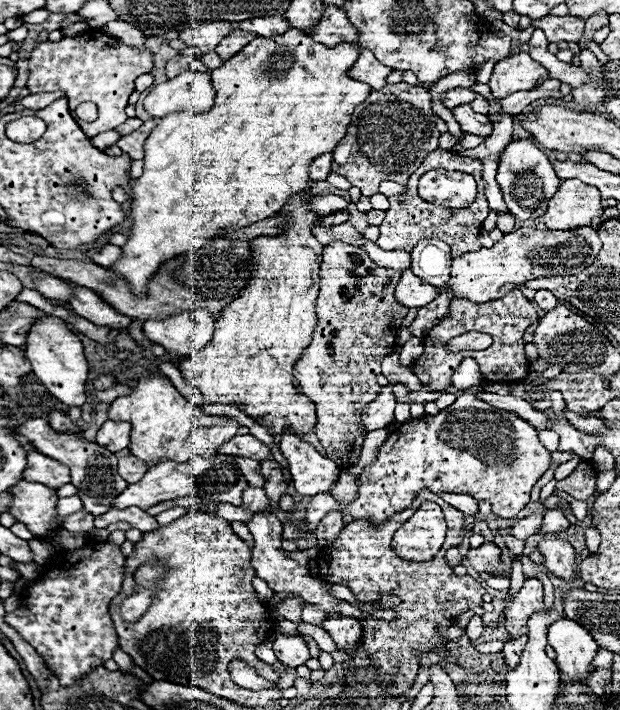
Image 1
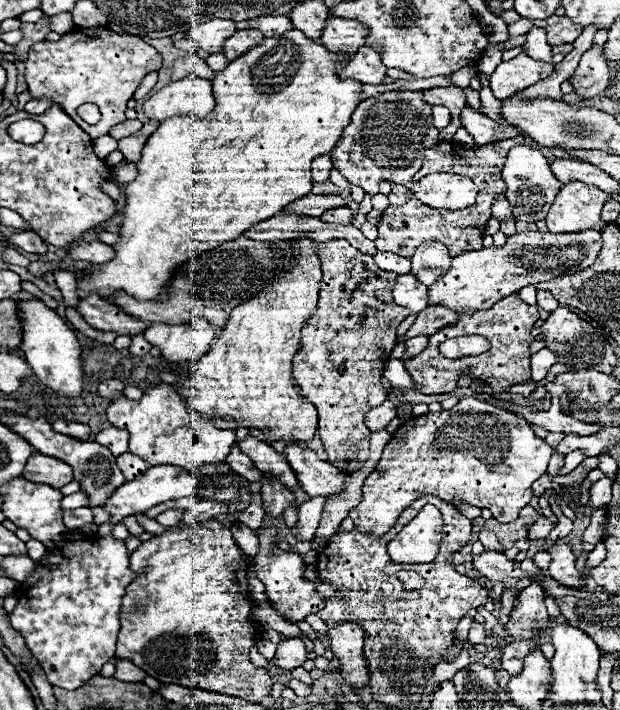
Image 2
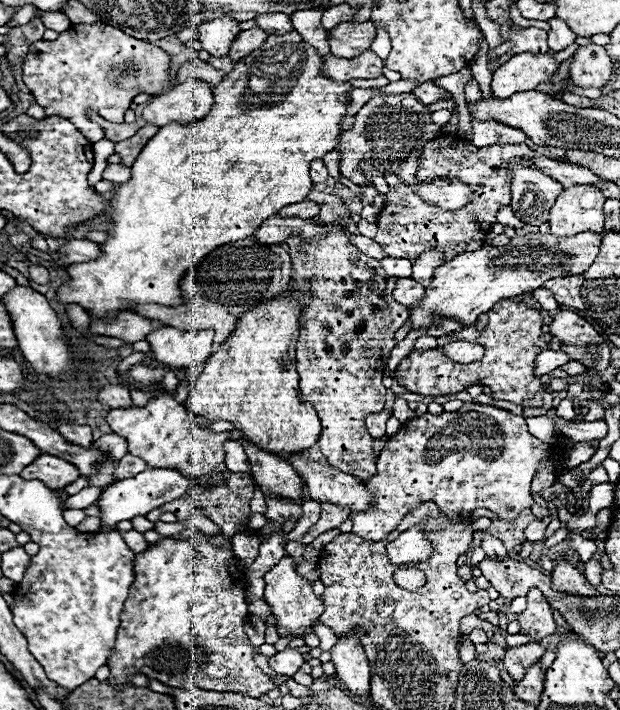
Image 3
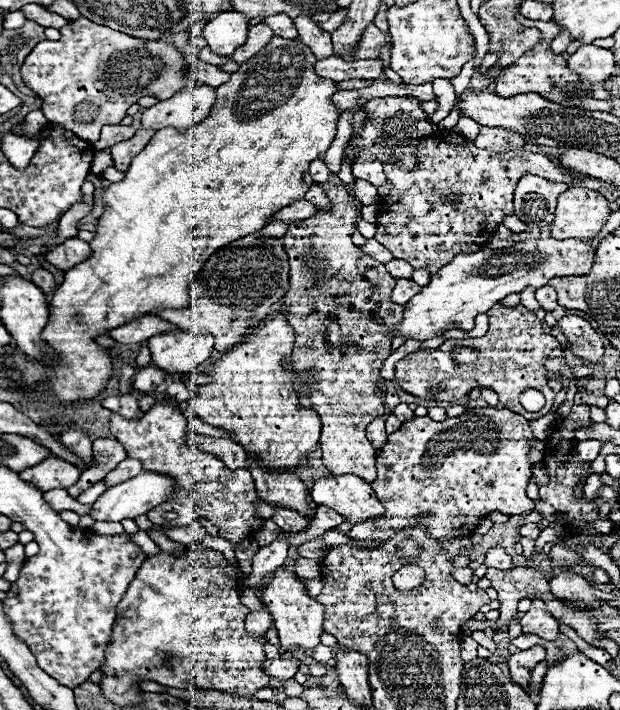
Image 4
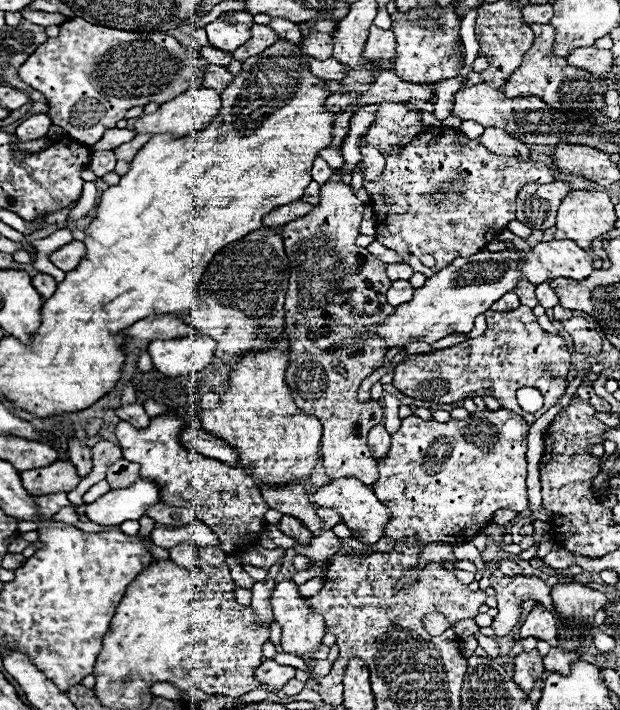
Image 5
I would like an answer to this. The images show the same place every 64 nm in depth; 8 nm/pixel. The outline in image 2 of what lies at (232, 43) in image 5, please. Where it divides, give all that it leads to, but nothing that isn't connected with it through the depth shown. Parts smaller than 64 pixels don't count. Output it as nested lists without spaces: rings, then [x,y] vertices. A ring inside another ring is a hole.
[[[214,18],[210,22],[204,22],[196,28],[192,28],[188,32],[188,38],[194,38],[200,44],[200,48],[206,50],[208,54],[216,54],[216,52],[222,52],[226,38],[230,38],[230,34],[234,34],[234,30],[236,30],[236,22]]]

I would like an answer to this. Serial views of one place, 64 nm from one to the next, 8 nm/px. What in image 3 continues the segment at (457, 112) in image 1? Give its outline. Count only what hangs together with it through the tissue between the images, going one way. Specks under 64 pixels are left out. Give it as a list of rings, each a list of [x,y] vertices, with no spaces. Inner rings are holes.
[[[472,118],[472,144],[478,148],[484,146],[500,146],[500,144],[522,144],[526,134],[522,130],[502,126],[496,122],[480,122]]]

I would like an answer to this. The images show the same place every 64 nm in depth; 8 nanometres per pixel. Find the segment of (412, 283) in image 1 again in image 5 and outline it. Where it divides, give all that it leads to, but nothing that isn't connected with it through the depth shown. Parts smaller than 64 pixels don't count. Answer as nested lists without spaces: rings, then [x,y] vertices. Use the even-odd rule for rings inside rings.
[[[398,280],[398,282],[392,282],[392,288],[388,290],[386,300],[388,300],[390,306],[398,306],[402,302],[410,302],[412,294],[414,294],[414,288],[408,282]]]

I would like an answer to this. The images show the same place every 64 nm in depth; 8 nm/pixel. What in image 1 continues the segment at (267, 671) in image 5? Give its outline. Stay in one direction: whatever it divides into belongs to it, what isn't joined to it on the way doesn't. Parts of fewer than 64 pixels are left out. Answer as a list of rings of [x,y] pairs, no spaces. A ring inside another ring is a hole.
[[[278,634],[278,638],[274,640],[274,652],[276,652],[278,662],[284,666],[290,666],[290,668],[302,666],[310,658],[308,646],[306,646],[304,638],[300,638],[300,636]]]

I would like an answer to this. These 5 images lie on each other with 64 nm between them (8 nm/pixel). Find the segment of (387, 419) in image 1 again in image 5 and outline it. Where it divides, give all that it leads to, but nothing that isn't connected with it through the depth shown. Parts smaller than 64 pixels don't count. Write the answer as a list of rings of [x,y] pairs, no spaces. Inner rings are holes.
[[[378,424],[378,426],[374,426],[370,430],[368,446],[370,446],[370,452],[372,452],[372,456],[374,456],[376,462],[380,462],[382,458],[386,458],[388,450],[390,450],[390,434],[384,430],[382,424]]]

